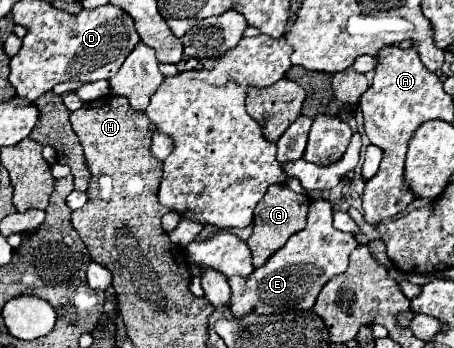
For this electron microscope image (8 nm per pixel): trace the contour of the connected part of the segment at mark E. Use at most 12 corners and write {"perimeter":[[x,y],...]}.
{"perimeter":[[315,200],[307,226],[255,268],[231,276],[229,310],[311,310],[357,240]]}

